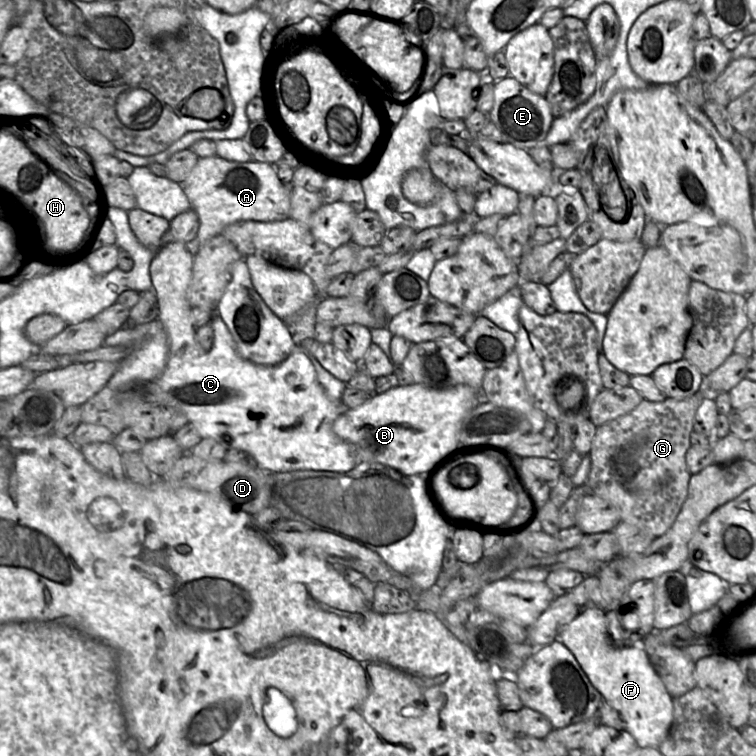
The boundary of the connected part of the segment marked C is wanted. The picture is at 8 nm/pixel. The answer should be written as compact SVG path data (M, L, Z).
M173 241L164 247L161 247L150 264L150 276L153 288L156 292L159 315L158 319L162 322L168 336L169 358L163 373L154 381L148 382L147 392L144 394L144 399L148 402L159 403L180 410L187 417L188 422L191 422L198 430L202 439L213 438L218 442L230 448L237 448L249 452L256 460L258 467L271 472L288 472L294 470L318 470L332 472L347 472L354 468L358 462L355 457L355 446L350 444L333 431L333 422L346 409L341 400L331 398L322 385L319 383L315 368L307 356L306 351L296 345L293 352L281 363L277 365L261 365L253 363L241 357L237 351L236 343L228 330L223 319L214 313L210 322L214 330L213 346L209 351L204 350L195 340L196 329L191 321L191 305L188 300L188 289L192 279L193 254L189 251L188 245L180 241Z

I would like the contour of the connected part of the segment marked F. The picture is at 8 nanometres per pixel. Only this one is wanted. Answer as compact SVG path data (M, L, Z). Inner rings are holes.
M588 608L568 625L557 639L574 655L603 701L616 709L625 721L627 731L641 748L658 748L667 738L673 720L673 698L654 671L646 651L640 644L615 647L611 644L605 612Z

